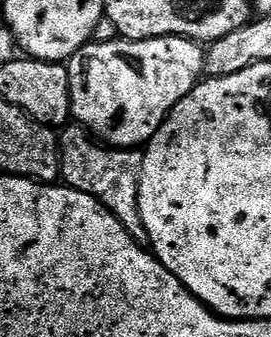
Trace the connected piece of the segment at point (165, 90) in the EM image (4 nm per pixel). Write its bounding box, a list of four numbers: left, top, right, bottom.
[68,38,206,148]

